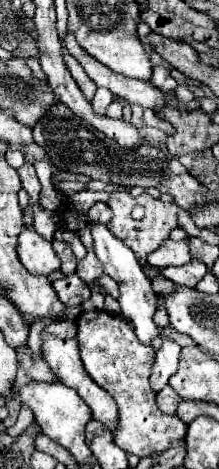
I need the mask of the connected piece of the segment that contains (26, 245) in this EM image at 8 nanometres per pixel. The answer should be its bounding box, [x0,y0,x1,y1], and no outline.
[17,229,61,275]

